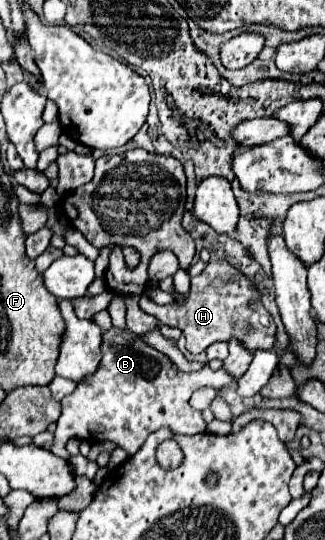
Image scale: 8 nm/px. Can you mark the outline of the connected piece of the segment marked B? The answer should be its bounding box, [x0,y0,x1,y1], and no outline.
[50,326,238,458]

